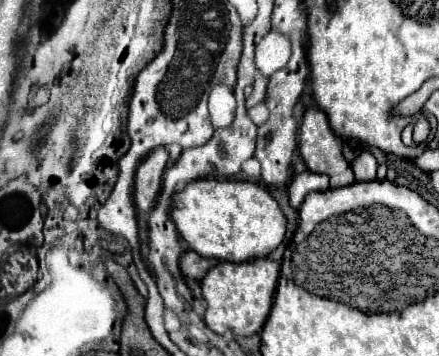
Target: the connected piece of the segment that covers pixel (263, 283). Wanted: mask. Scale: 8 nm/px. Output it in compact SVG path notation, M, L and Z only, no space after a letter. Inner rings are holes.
M255 257L245 263L223 261L209 269L201 281L201 295L207 303L203 321L219 335L231 331L237 337L249 337L261 331L273 303L273 293L279 279L279 263L269 257Z

